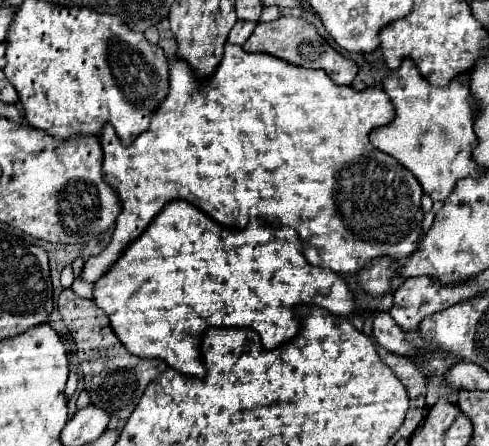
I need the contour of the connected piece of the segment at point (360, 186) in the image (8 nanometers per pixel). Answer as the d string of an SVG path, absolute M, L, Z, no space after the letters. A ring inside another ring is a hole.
M226 44L224 58L222 58L220 66L212 74L212 78L208 78L202 86L196 84L190 66L186 62L178 60L176 56L172 56L170 58L170 94L166 96L166 100L156 110L150 130L142 132L130 146L124 146L120 142L120 138L116 136L114 128L110 124L104 126L104 132L100 136L100 144L102 144L102 150L104 150L104 166L102 166L102 170L104 170L106 182L118 192L118 196L122 200L122 212L120 212L120 216L116 220L116 230L114 230L110 246L104 248L98 256L86 260L86 266L84 266L84 272L82 272L82 280L88 280L88 282L100 280L112 268L112 264L118 260L118 256L128 248L128 244L138 240L138 236L148 228L148 224L158 216L158 212L168 202L178 200L178 198L194 204L196 208L206 212L212 220L216 220L218 224L228 226L228 228L246 228L246 224L252 218L262 218L268 224L294 226L298 230L298 234L300 234L302 244L304 244L306 260L310 264L314 264L314 266L328 268L328 270L338 272L338 274L356 274L372 258L380 258L380 256L390 256L390 260L394 260L394 262L400 262L400 260L408 258L418 248L418 240L422 236L424 210L422 210L422 202L420 200L422 200L424 192L422 192L422 186L418 184L416 176L410 170L406 170L396 158L392 158L388 154L382 154L382 152L374 152L374 146L368 140L368 136L370 136L370 132L374 128L386 126L386 124L390 124L390 120L394 120L394 106L392 106L392 102L390 102L390 98L386 96L384 90L368 88L364 92L356 92L350 86L334 84L330 80L330 76L326 76L326 72L298 68L294 64L286 64L284 60L278 60L278 58L266 56L266 54L250 54L250 52L244 52L242 46Z

